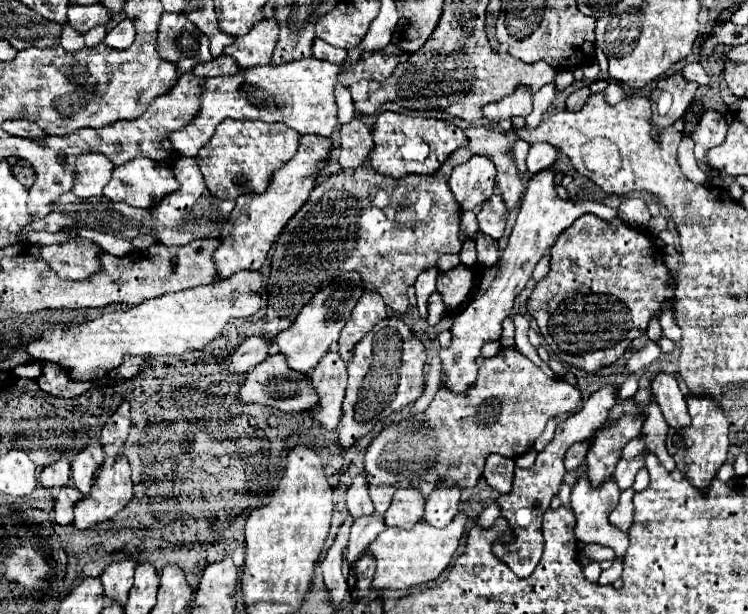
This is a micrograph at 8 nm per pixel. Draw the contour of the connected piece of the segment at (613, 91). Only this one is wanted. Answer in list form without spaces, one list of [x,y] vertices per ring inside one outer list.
[[[612,82],[612,84],[604,90],[604,94],[606,94],[606,102],[608,102],[608,104],[618,104],[620,100],[624,100],[624,98],[626,98],[624,88],[622,88],[622,86],[618,86],[616,82]]]

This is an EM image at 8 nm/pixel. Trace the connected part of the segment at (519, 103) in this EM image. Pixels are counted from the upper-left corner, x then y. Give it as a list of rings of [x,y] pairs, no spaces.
[[[516,88],[516,92],[504,96],[496,104],[484,106],[484,116],[488,120],[508,120],[512,116],[528,116],[532,112],[534,92],[530,88]]]

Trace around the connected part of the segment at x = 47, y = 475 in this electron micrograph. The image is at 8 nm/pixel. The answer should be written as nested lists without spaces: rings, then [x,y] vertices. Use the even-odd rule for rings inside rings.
[[[62,456],[60,460],[48,464],[42,468],[40,476],[38,476],[42,486],[64,486],[70,480],[70,462]]]

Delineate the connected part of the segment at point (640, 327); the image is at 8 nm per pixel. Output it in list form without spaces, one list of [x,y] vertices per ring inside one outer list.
[[[582,214],[550,248],[550,272],[534,286],[526,306],[528,314],[538,322],[544,342],[564,364],[584,372],[596,372],[616,362],[630,340],[646,330],[650,316],[660,312],[660,304],[672,296],[670,272],[648,232],[630,228],[620,218],[606,222],[594,214]]]

